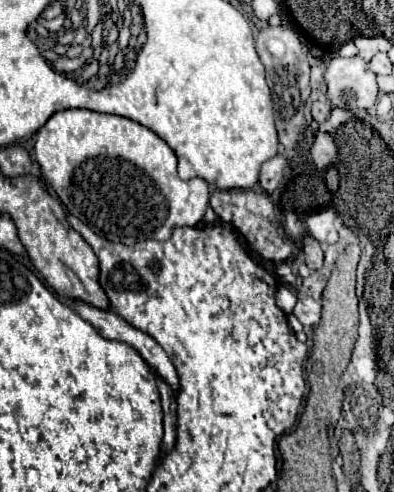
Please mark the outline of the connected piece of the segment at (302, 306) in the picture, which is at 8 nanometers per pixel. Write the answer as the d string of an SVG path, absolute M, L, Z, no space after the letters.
M299 297L297 305L293 307L293 315L305 325L313 327L321 319L321 305L313 297Z

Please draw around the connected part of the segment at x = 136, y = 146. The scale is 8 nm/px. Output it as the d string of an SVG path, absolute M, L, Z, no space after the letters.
M89 109L57 111L37 131L33 151L45 181L59 195L67 211L87 223L87 227L97 235L115 243L135 245L147 239L167 241L171 237L171 229L197 225L209 205L207 183L203 179L181 181L177 177L177 161L171 147L151 129L121 115L107 115Z

